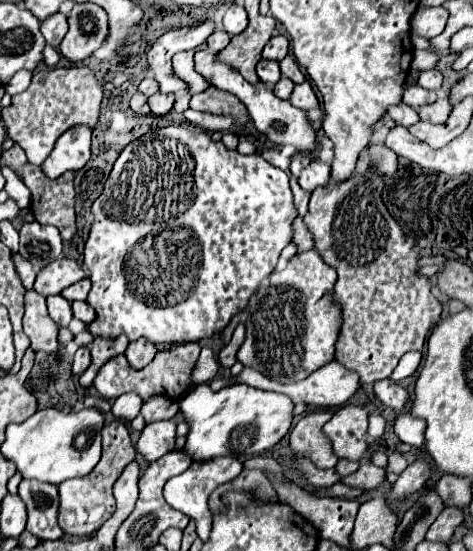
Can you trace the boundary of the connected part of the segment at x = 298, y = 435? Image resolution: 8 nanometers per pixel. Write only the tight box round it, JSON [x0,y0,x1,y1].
[289,410,337,468]

